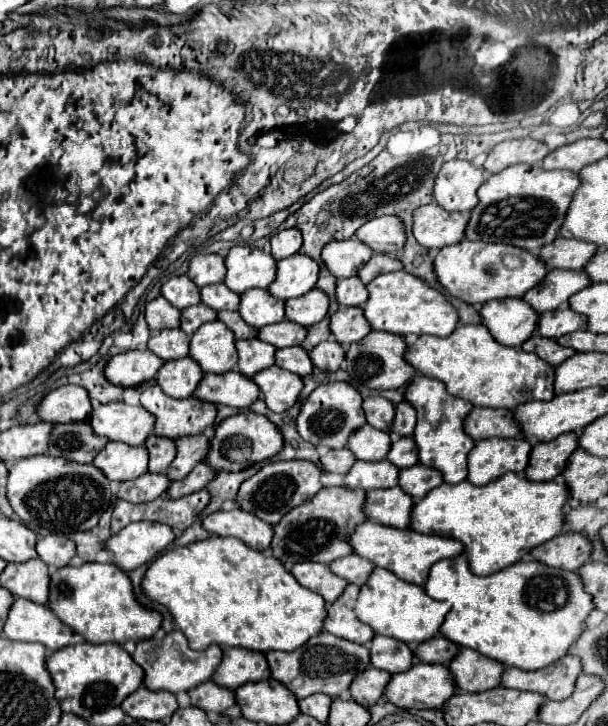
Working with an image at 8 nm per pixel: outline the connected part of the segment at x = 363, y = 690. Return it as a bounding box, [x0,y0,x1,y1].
[349,666,389,708]

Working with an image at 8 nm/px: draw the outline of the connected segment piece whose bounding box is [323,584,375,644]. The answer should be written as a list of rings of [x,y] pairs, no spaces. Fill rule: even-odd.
[[[349,584],[343,590],[343,594],[333,604],[327,606],[327,618],[323,622],[323,630],[355,644],[369,644],[369,640],[375,636],[373,630],[367,624],[361,624],[357,616],[353,616],[353,604],[357,600],[357,592],[359,588]]]

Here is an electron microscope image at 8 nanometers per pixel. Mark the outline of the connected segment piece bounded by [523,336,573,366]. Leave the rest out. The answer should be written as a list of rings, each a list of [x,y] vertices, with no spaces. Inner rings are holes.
[[[531,336],[525,342],[523,350],[537,354],[541,360],[545,360],[547,364],[553,364],[553,366],[559,366],[563,360],[573,356],[571,348],[561,348],[555,340],[545,340],[541,336]]]

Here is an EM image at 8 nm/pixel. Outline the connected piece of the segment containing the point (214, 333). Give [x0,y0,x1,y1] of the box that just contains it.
[189,320,235,374]

